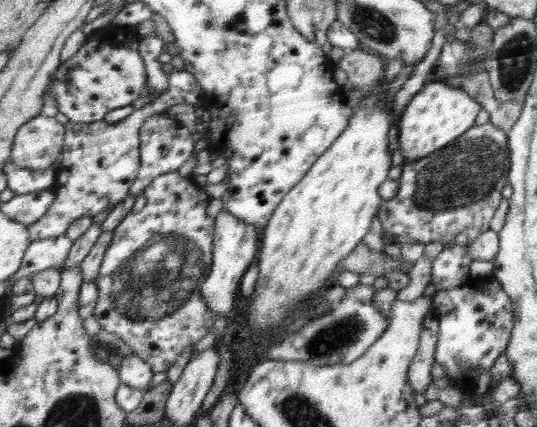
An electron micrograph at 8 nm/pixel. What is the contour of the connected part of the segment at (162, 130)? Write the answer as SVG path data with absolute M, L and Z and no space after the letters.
M157 115L148 117L140 130L141 168L138 169L136 180L130 185L129 194L142 194L153 178L178 170L188 160L192 150L194 150L194 138L190 128L184 128L176 120L168 120L168 118L158 120Z

